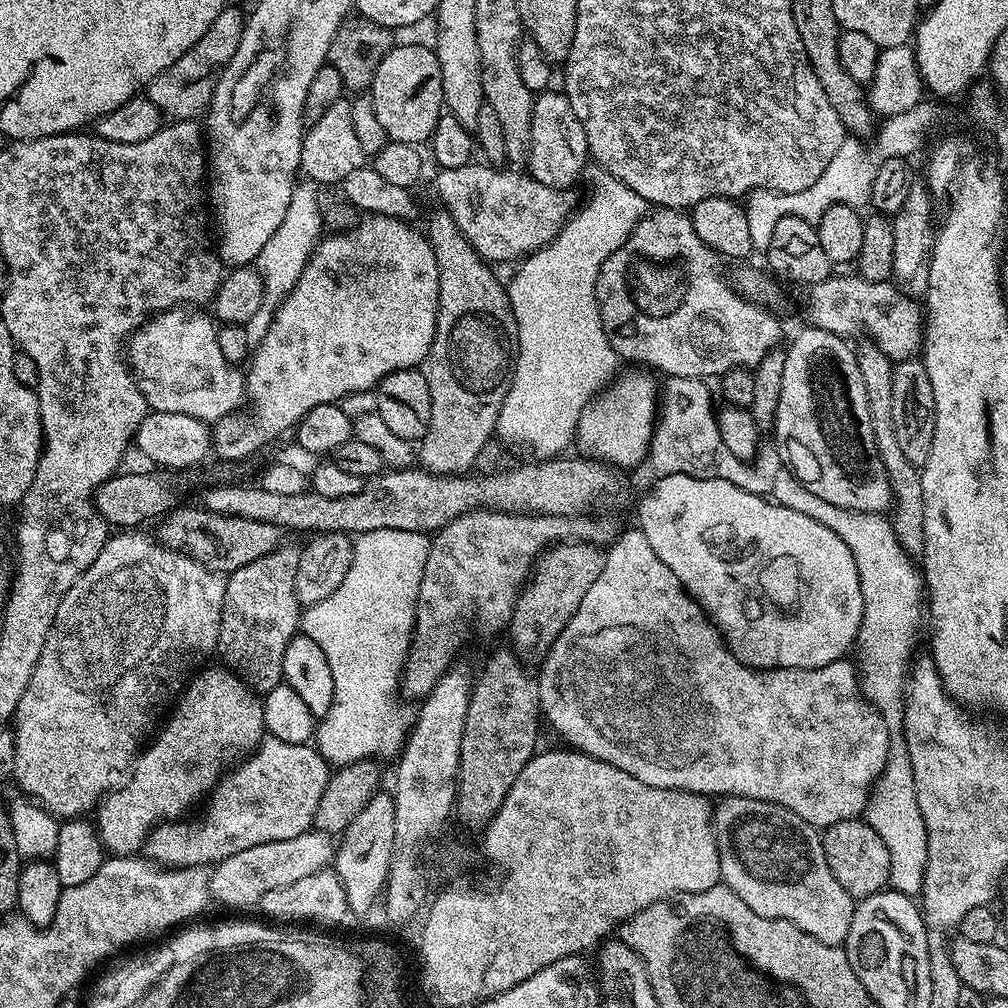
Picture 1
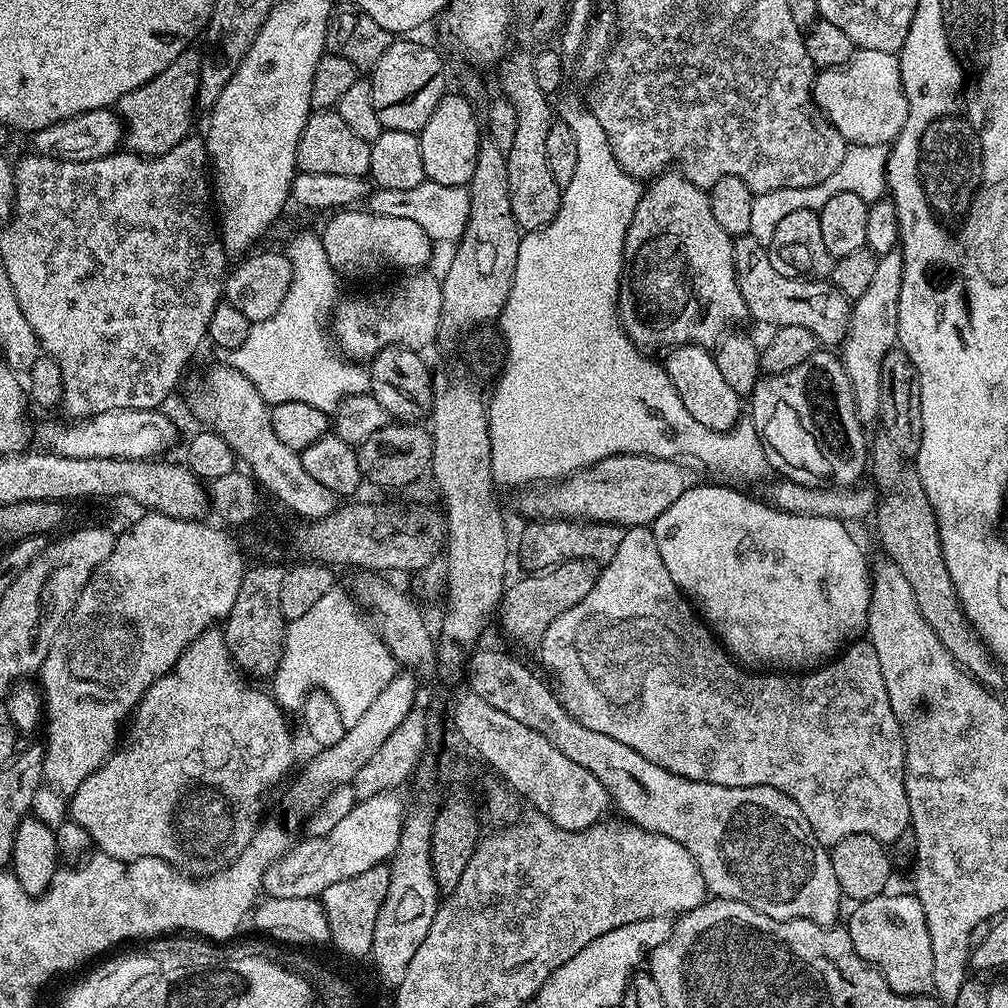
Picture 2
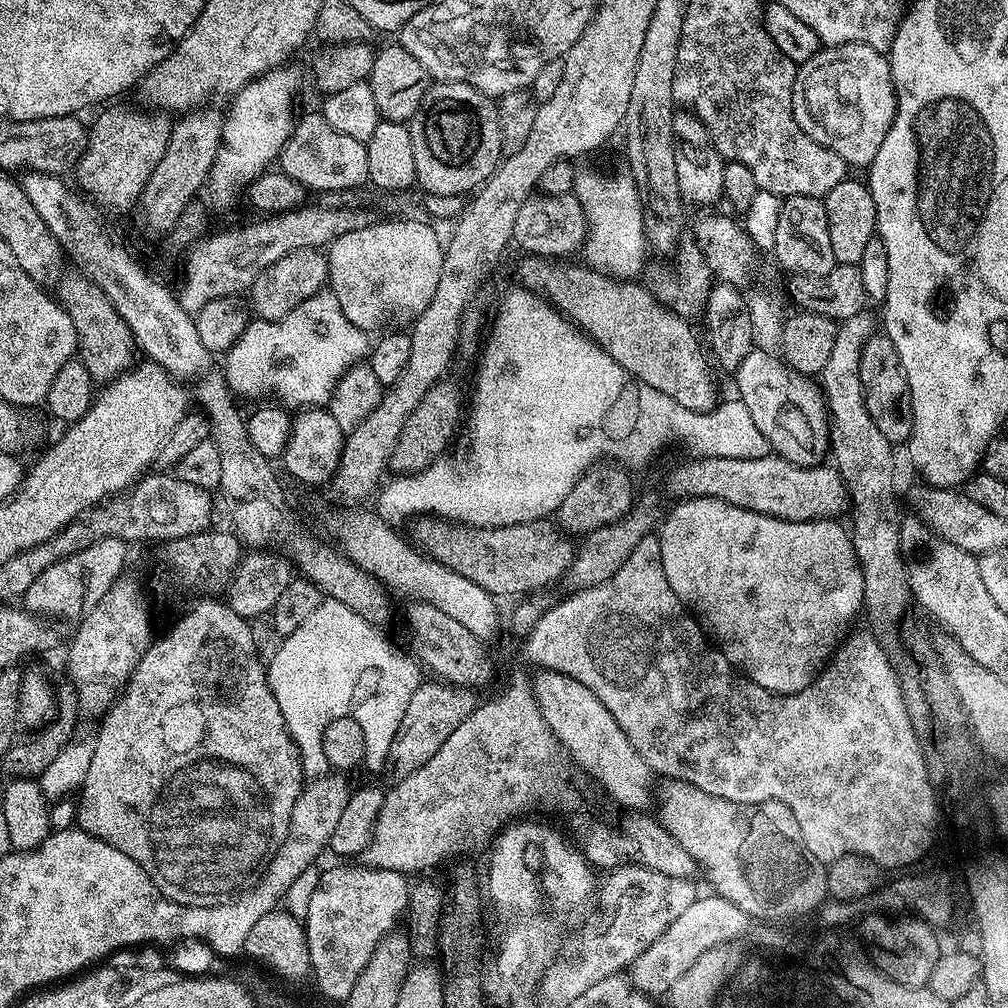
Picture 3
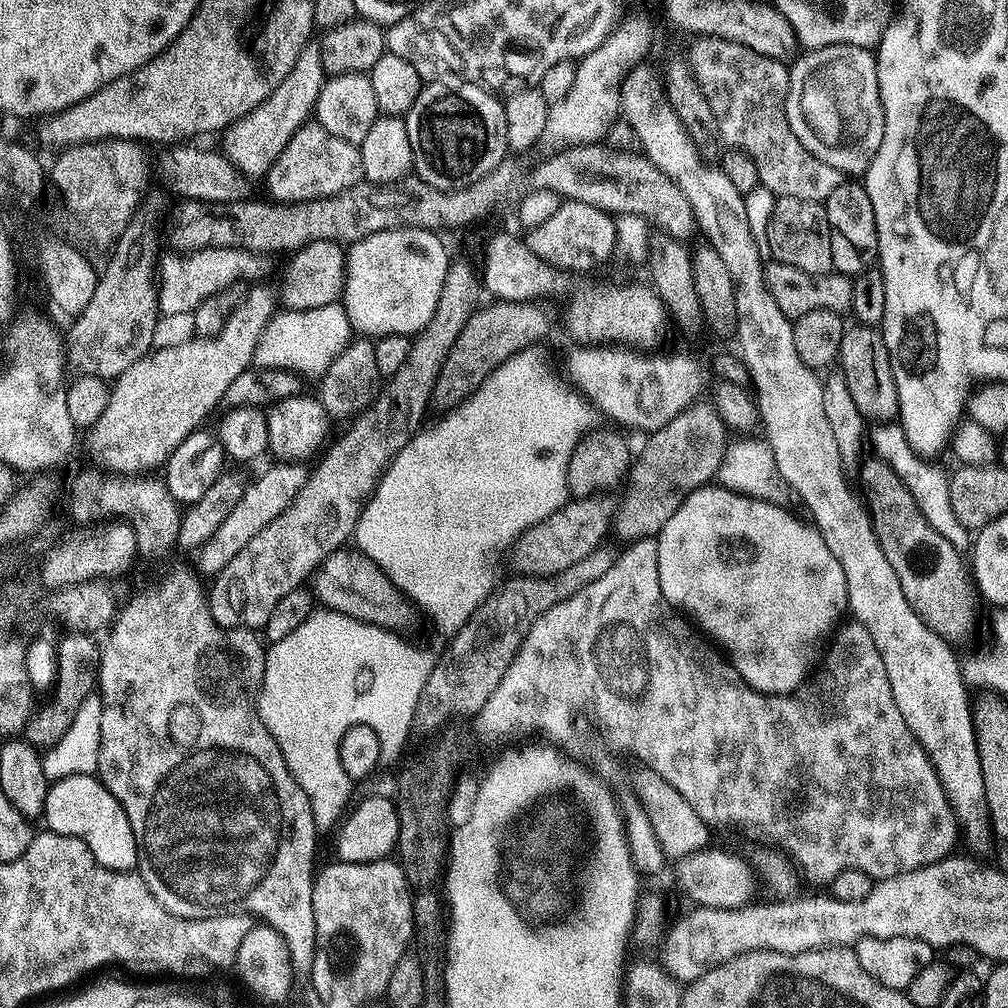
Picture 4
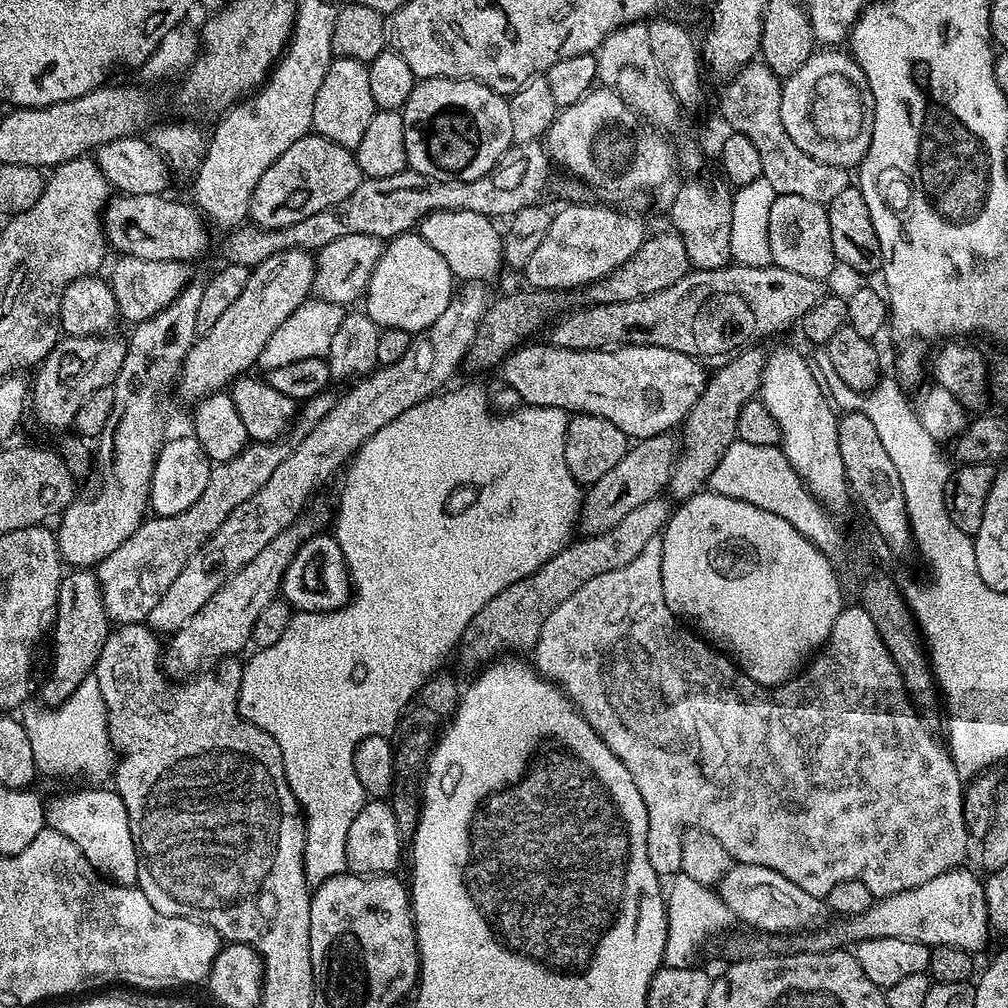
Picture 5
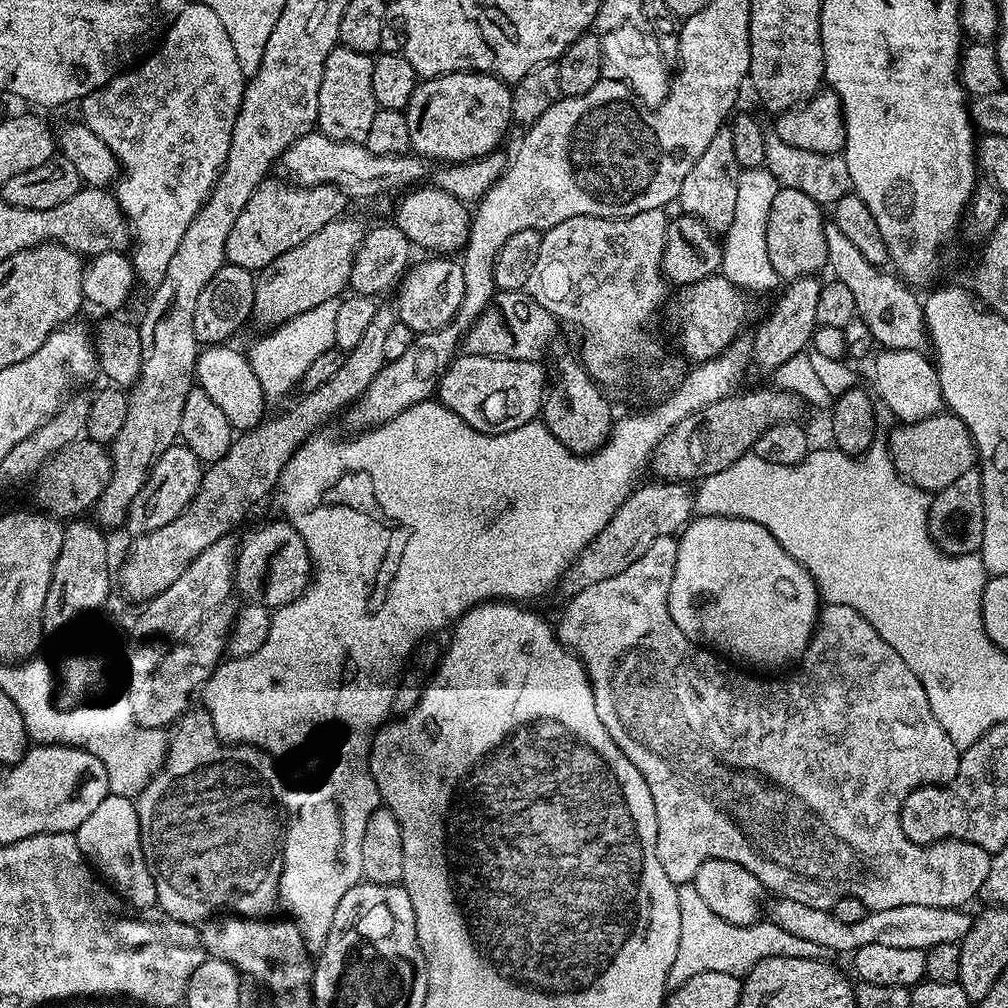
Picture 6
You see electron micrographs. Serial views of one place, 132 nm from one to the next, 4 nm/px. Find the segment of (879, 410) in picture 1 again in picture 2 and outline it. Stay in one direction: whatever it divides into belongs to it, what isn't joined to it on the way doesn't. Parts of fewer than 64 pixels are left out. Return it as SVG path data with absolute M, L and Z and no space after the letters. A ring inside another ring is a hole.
M883 434L877 436L877 440L873 439L870 444L870 476L876 479L874 488L878 493L878 499L874 517L876 516L876 536L880 539L881 546L884 547L885 552L883 553L887 559L896 563L898 570L902 570L906 582L910 582L910 590L914 590L914 599L918 601L918 610L922 610L922 618L926 618L926 622L930 622L930 630L934 630L934 634L938 634L938 642L942 642L942 646L946 646L946 650L950 650L956 663L966 669L979 684L984 685L985 688L1000 690L1004 684L1004 676L1000 673L1001 665L984 647L980 637L964 617L960 599L954 590L954 584L950 582L950 572L946 570L946 564L942 558L940 531L936 525L936 515L932 513L928 495L918 478L916 469L910 463L909 457L903 456L898 450L898 446L894 446L894 442L890 442L888 436Z

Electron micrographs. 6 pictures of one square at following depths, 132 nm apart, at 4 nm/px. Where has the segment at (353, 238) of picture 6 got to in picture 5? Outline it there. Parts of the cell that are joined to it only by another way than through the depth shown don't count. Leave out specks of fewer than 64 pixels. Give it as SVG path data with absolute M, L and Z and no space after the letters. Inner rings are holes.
M300 248L274 254L251 269L242 294L238 294L238 299L222 313L217 324L205 336L199 337L188 351L180 368L178 396L180 392L182 399L199 402L227 389L233 380L245 375L251 369L248 367L259 361L274 330L278 330L278 326L282 326L282 322L313 295L315 277L313 253L303 252Z

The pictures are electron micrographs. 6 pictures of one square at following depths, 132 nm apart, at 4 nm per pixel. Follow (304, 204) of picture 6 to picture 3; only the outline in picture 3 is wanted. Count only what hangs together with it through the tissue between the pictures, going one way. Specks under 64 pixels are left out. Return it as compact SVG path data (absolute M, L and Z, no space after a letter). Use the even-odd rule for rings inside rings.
M323 111L308 112L304 117L297 119L292 126L292 133L286 146L278 157L279 171L290 174L292 178L304 185L307 189L314 188L318 192L344 192L347 188L360 188L368 184L370 165L366 163L367 144L358 142L358 138L350 138L339 130L334 130L330 122L326 122Z

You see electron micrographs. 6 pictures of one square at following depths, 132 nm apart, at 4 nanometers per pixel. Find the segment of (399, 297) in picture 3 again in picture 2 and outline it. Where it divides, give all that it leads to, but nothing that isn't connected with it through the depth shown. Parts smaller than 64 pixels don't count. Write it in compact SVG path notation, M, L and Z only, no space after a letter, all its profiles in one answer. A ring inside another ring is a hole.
M353 206L336 210L327 217L324 229L318 235L326 250L326 258L330 258L330 266L341 277L368 276L371 272L380 272L383 268L408 268L404 270L420 270L432 256L434 241L415 222L406 218L386 218L382 214L374 214Z

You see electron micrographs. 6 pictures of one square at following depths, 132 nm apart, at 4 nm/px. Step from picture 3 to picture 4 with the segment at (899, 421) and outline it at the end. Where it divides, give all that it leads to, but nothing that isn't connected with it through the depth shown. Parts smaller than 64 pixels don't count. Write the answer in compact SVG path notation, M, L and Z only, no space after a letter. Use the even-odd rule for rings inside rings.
M861 323L855 327L845 327L842 334L838 370L846 378L846 386L850 386L850 395L854 397L854 406L858 406L865 421L873 425L891 424L899 417L900 407L898 386L894 386L892 359L886 350L883 331L879 327Z

